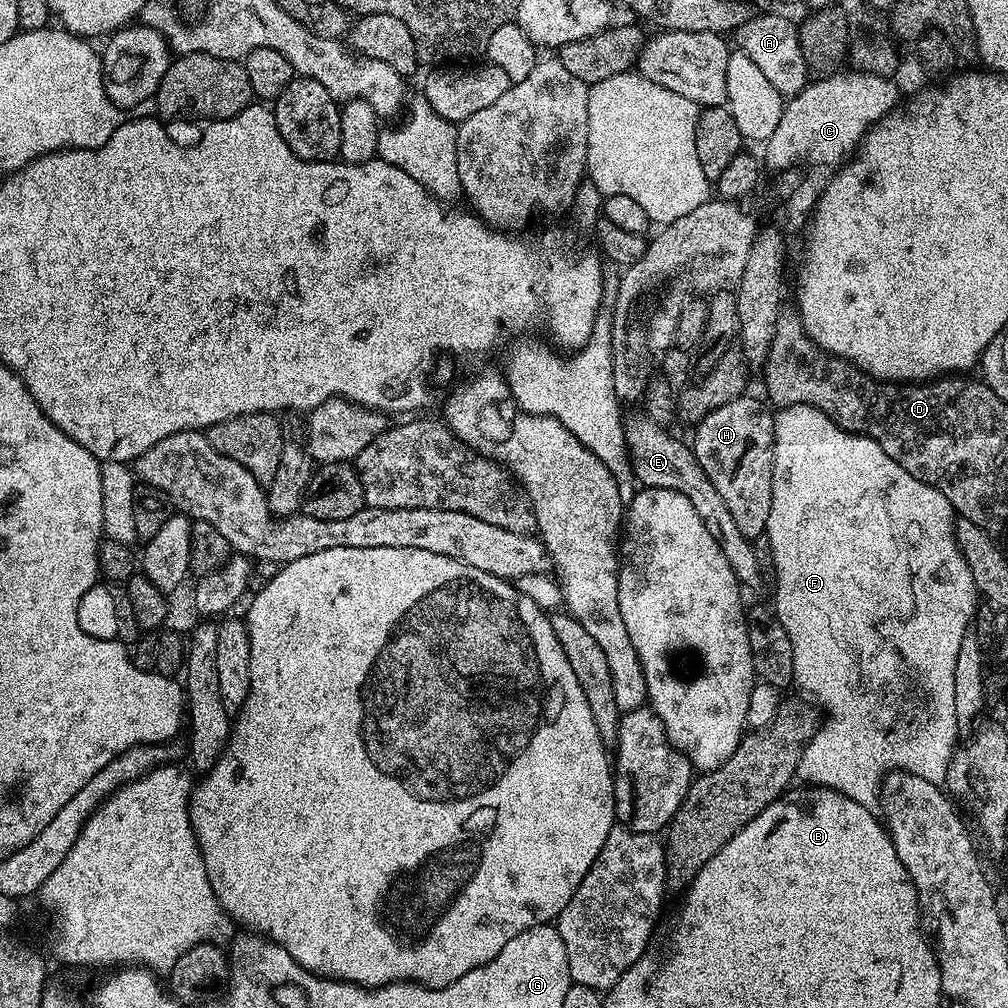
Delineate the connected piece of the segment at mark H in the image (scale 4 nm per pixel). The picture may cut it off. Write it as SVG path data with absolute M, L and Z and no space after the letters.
M752 394L740 396L737 400L726 402L726 406L718 406L706 418L695 425L696 432L690 439L690 447L702 470L709 476L710 482L718 490L726 509L734 518L734 523L742 535L755 538L767 533L768 519L772 509L772 471L774 470L774 430L776 422L773 413L768 413L769 405L763 399L755 400Z

